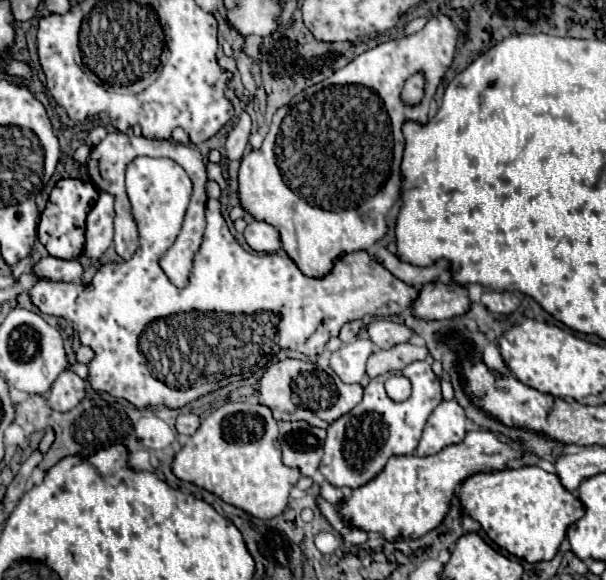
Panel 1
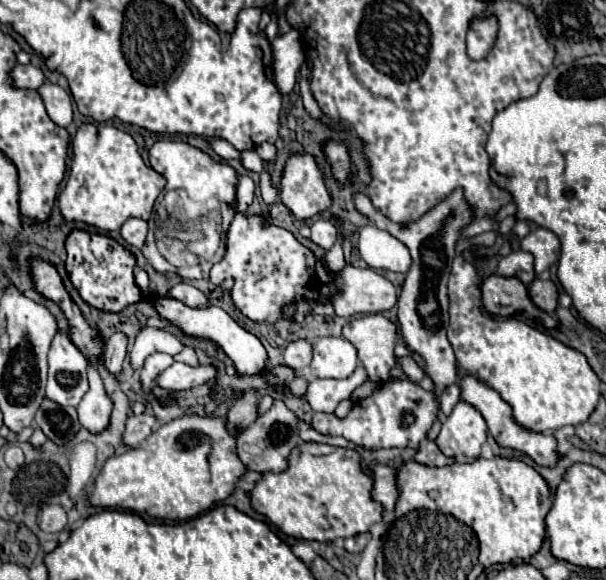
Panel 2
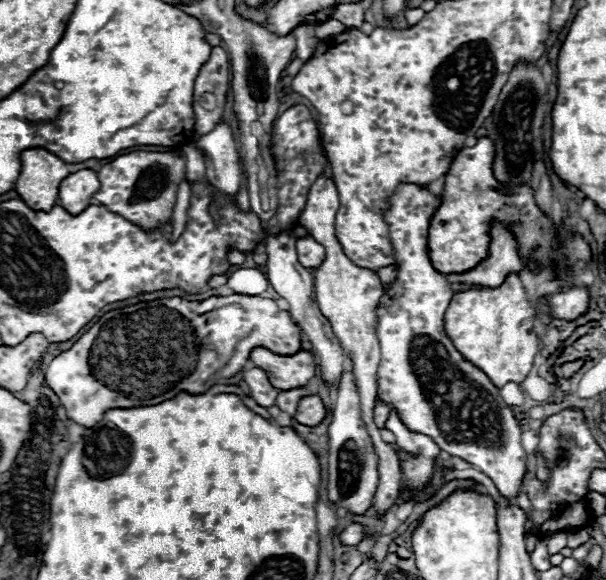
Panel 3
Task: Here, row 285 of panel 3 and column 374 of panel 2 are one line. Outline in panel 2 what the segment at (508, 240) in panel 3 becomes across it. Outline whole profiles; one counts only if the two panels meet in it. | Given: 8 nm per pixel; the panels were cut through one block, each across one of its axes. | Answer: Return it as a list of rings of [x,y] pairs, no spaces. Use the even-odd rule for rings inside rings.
[[[376,464],[372,470],[372,498],[384,506],[384,512],[392,512],[396,498],[398,498],[398,488],[394,480],[394,468]]]

